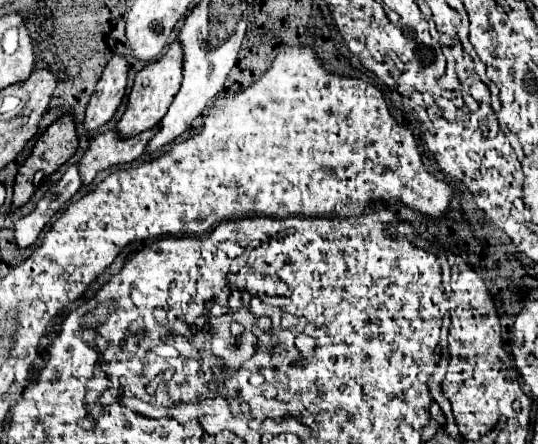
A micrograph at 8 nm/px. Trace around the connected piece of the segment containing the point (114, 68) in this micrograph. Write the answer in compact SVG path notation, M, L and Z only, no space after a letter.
M114 54L112 60L106 64L102 78L96 84L96 90L86 108L86 120L84 120L86 130L98 130L114 116L126 94L126 80L128 80L128 62L122 54Z

